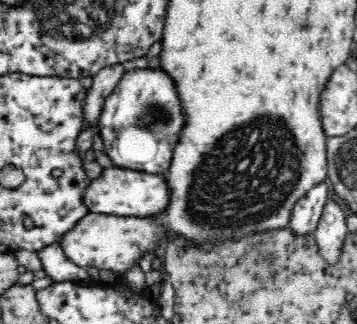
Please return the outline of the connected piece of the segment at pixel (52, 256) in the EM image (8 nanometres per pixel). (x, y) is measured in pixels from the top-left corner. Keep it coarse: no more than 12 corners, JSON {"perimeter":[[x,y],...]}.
{"perimeter":[[58,242],[38,251],[47,278],[34,279],[41,291],[54,282],[88,280],[86,267],[71,263]]}

